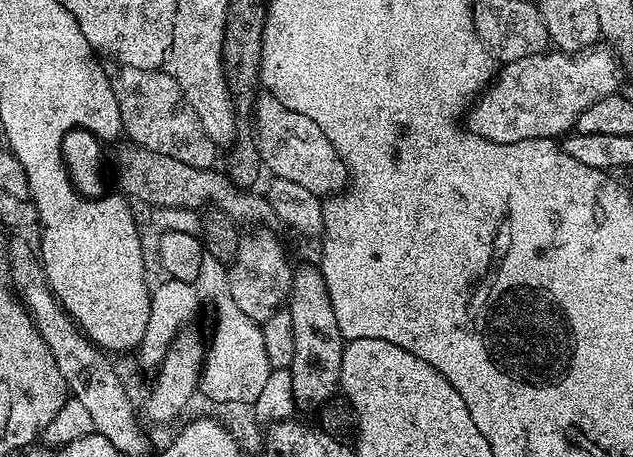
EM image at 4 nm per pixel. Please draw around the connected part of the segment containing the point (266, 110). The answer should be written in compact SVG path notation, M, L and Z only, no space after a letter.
M262 92L254 102L254 130L258 133L258 157L273 177L292 180L300 184L300 188L308 188L308 192L319 196L341 194L346 189L348 171L344 160L336 148L332 148L328 136L324 136L308 116L292 112L292 108L280 104L273 94Z

